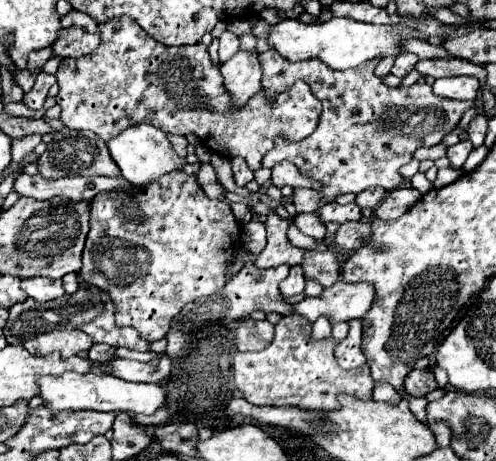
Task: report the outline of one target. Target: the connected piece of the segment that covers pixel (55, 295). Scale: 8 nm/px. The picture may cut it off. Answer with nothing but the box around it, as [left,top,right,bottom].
[21,277,65,303]

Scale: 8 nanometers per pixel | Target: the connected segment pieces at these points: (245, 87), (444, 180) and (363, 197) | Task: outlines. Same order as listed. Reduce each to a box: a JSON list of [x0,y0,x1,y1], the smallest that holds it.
[[221,51,263,107],[433,167,463,189],[355,187,385,209]]

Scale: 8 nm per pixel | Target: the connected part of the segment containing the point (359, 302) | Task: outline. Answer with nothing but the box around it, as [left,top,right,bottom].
[293,283,373,323]

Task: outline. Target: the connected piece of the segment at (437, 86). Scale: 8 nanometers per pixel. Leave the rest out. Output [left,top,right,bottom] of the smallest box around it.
[433,77,477,99]

